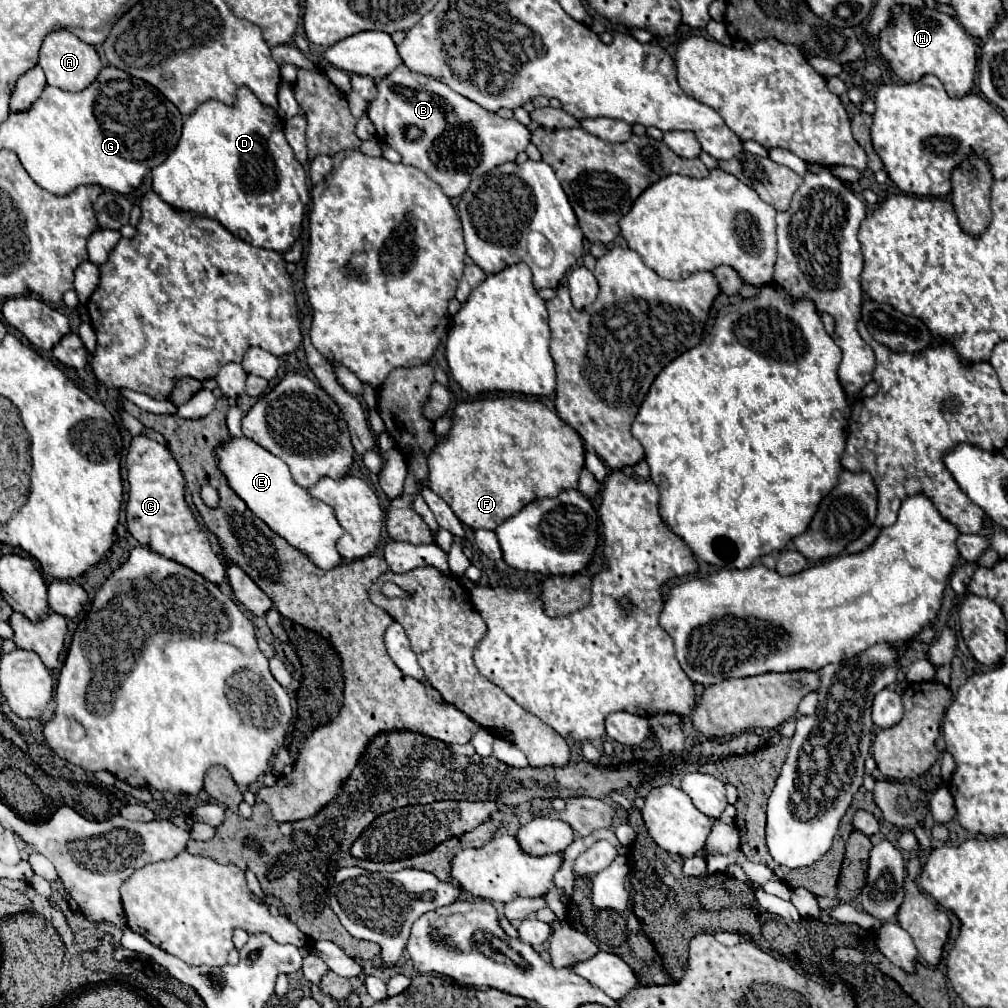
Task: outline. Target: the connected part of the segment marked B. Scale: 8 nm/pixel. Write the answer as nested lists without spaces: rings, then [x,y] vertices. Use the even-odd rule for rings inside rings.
[[[399,65],[395,71],[385,75],[377,83],[377,99],[371,103],[369,117],[377,129],[379,141],[391,145],[405,165],[421,169],[427,177],[431,177],[435,183],[441,185],[443,193],[447,197],[459,197],[463,191],[467,191],[471,179],[507,163],[515,161],[519,151],[525,151],[527,143],[531,141],[531,131],[521,125],[517,119],[503,119],[493,111],[485,111],[475,101],[459,95],[445,83],[425,77],[419,73],[409,71],[405,65]]]

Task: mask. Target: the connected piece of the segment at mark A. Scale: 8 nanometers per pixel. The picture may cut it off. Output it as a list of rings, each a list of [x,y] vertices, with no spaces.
[[[61,29],[45,37],[39,53],[39,67],[45,71],[49,85],[59,87],[63,91],[83,91],[97,79],[103,63],[93,45],[83,43],[77,35]]]

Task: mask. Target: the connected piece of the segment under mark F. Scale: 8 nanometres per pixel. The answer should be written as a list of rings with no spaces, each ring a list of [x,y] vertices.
[[[521,397],[479,399],[459,403],[455,407],[453,427],[447,439],[441,441],[429,455],[429,489],[445,499],[461,523],[471,529],[495,531],[499,523],[517,515],[527,503],[543,497],[555,497],[565,489],[575,489],[583,465],[583,439],[541,401]]]

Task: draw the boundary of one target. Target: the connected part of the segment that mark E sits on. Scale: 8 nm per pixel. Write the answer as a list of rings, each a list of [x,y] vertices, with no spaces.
[[[227,439],[223,445],[215,449],[215,457],[219,469],[227,477],[231,489],[247,503],[247,507],[263,519],[277,535],[281,535],[291,547],[305,553],[319,569],[333,569],[341,563],[341,555],[337,553],[337,539],[343,535],[343,529],[335,517],[335,511],[323,501],[311,497],[307,489],[299,487],[285,461],[257,445],[255,441]]]

